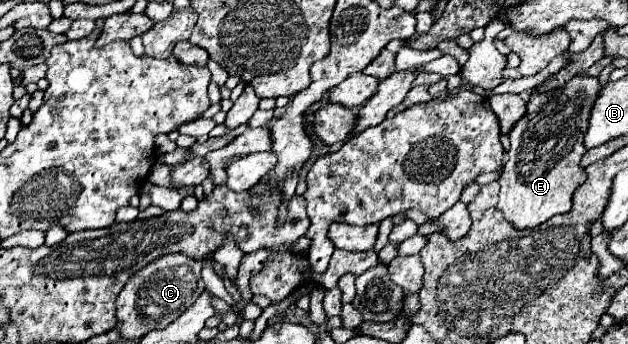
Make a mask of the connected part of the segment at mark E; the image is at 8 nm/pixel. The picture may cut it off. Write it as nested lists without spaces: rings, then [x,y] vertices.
[[[575,75],[569,83],[563,87],[549,91],[547,95],[531,95],[527,103],[527,115],[513,127],[509,133],[511,149],[507,153],[507,161],[503,165],[501,177],[499,177],[499,203],[497,209],[503,211],[505,219],[515,225],[515,229],[529,229],[545,223],[553,215],[567,213],[571,209],[573,191],[583,183],[585,171],[579,167],[581,155],[587,151],[583,147],[583,131],[587,129],[587,115],[591,111],[591,103],[595,101],[595,91],[599,91],[597,77],[585,77]]]

